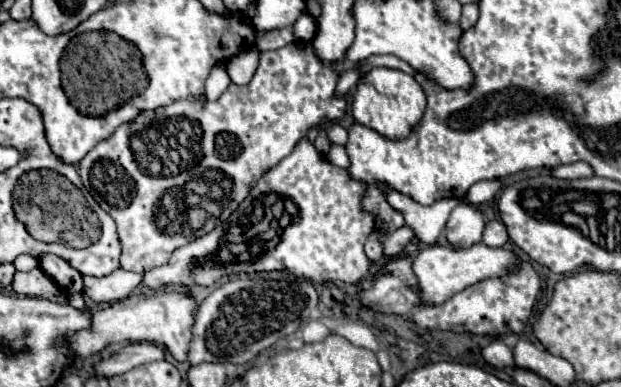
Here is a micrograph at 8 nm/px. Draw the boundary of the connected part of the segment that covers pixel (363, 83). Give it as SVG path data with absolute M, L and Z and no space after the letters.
M373 67L363 77L359 77L353 93L353 117L357 123L375 129L377 133L389 139L403 139L409 135L413 125L419 123L425 111L425 91L415 81L413 75L407 75L399 69Z

